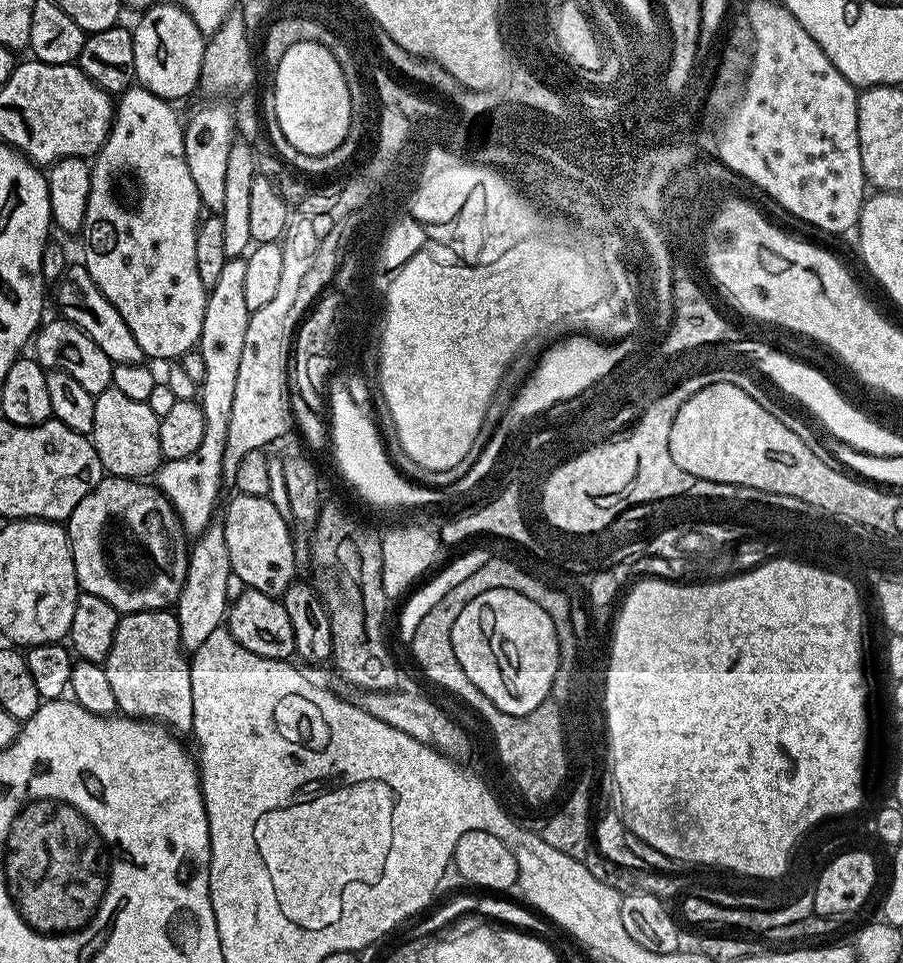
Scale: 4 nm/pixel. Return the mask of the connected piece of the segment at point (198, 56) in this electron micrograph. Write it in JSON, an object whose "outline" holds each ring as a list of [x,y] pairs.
{"outline":[[[156,2],[150,8],[145,8],[139,13],[140,21],[132,28],[134,38],[134,70],[136,71],[135,83],[139,87],[158,94],[163,100],[177,102],[183,96],[188,96],[192,91],[197,91],[202,70],[202,54],[206,37],[194,26],[194,18],[179,3],[161,4]]]}

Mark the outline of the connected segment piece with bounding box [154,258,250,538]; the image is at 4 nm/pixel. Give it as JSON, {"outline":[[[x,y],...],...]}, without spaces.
{"outline":[[[229,258],[226,266],[222,266],[218,282],[214,282],[214,286],[208,289],[208,305],[202,318],[202,334],[198,345],[198,351],[206,362],[206,378],[198,396],[199,406],[206,418],[206,434],[202,434],[202,446],[198,446],[194,454],[186,454],[186,458],[164,460],[154,473],[155,487],[172,505],[181,529],[192,538],[207,530],[217,515],[220,484],[225,483],[222,458],[226,454],[226,430],[230,430],[234,385],[238,379],[238,362],[242,362],[242,346],[246,343],[246,326],[250,315],[244,297],[245,275],[246,259]]]}

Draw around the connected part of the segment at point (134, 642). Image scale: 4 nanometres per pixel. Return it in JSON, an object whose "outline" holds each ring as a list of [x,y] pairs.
{"outline":[[[175,611],[123,613],[118,630],[114,630],[114,646],[110,646],[110,654],[104,659],[103,665],[114,693],[114,702],[123,715],[162,724],[177,734],[191,733],[194,718],[194,694],[190,686],[192,666],[184,647],[180,645]]]}

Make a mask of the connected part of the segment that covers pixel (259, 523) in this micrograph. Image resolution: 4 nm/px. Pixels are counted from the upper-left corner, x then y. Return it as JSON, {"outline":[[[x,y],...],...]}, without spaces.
{"outline":[[[233,495],[233,500],[229,502],[228,509],[222,512],[224,522],[224,533],[226,534],[226,550],[230,550],[230,566],[233,577],[237,581],[244,583],[245,589],[253,588],[267,596],[277,598],[283,597],[296,576],[296,548],[292,545],[292,532],[289,521],[274,510],[274,502],[270,502],[267,496],[241,496]]]}

